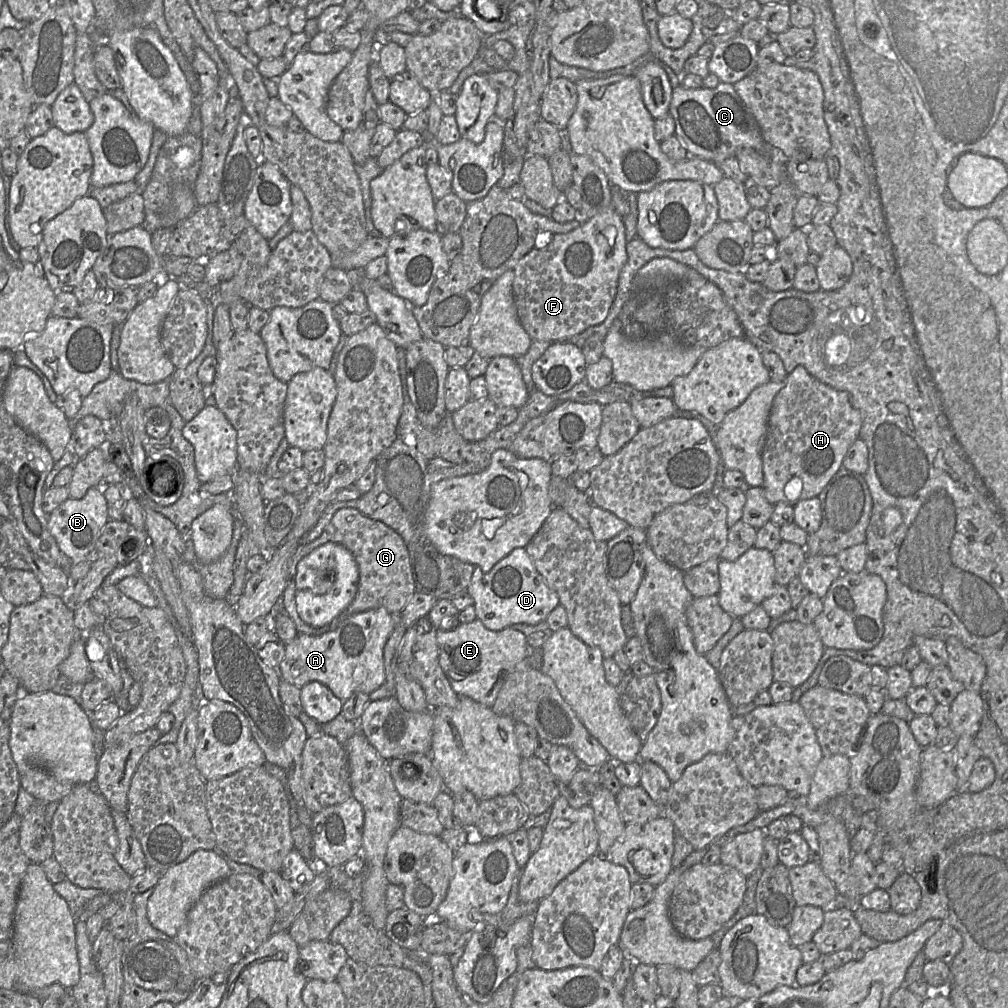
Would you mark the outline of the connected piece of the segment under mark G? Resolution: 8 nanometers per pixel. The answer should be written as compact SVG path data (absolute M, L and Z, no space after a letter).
M342 508L335 512L318 538L307 544L300 544L293 557L289 569L289 580L282 599L284 612L294 621L299 634L319 636L335 630L308 625L301 620L296 608L297 564L314 549L327 542L334 542L348 549L359 568L358 591L353 602L347 608L347 617L368 610L384 608L394 616L396 625L399 622L399 614L416 593L408 549L402 537L381 521L371 519L354 508Z

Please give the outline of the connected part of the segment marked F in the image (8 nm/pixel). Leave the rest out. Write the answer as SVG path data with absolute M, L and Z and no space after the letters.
M610 205L578 228L556 234L545 247L534 247L518 261L514 268L514 302L517 317L533 341L566 340L605 320L617 293L620 271L627 262L626 244L623 218Z

